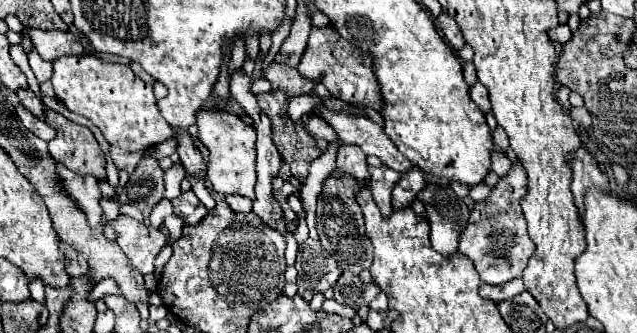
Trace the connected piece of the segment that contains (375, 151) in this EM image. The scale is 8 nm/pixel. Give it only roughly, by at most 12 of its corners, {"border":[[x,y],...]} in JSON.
{"border":[[315,113],[339,133],[341,143],[379,155],[387,167],[415,167],[369,117]]}

